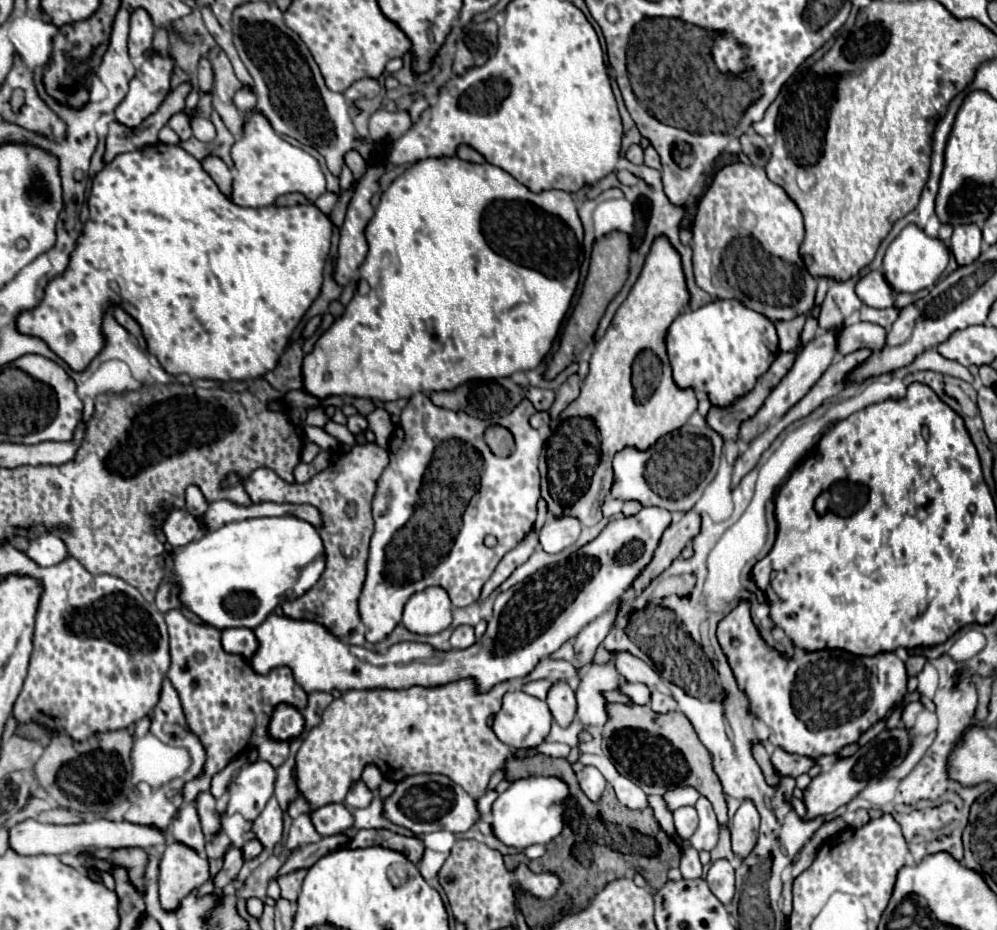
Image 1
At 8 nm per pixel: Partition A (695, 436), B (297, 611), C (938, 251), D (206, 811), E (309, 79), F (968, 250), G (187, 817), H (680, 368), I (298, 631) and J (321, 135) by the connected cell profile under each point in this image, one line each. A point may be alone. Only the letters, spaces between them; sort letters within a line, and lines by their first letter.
A
B
C
D
E J
F
G
H
I

